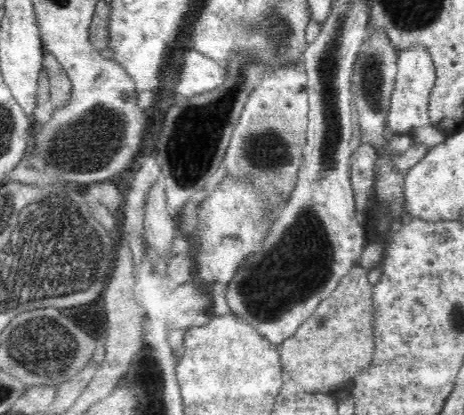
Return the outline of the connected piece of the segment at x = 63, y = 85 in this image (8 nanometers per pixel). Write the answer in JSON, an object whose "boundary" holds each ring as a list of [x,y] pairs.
{"boundary":[[[46,46],[44,47],[42,62],[43,70],[47,71],[47,75],[49,76],[50,102],[53,109],[65,107],[69,103],[72,87],[67,72],[65,72],[61,63],[57,61],[57,58],[46,49]]]}

